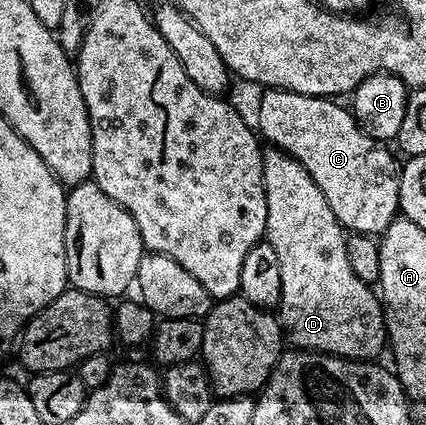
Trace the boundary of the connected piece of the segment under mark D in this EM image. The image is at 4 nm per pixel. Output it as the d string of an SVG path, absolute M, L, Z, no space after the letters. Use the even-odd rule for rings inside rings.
M281 149L263 150L262 179L266 191L266 227L264 237L278 255L282 274L282 295L278 306L278 320L285 338L293 341L295 348L309 353L329 353L332 357L346 357L349 361L371 362L386 349L384 307L377 290L358 279L347 259L347 236L338 223L326 195L318 191L318 183L310 179L306 167Z

